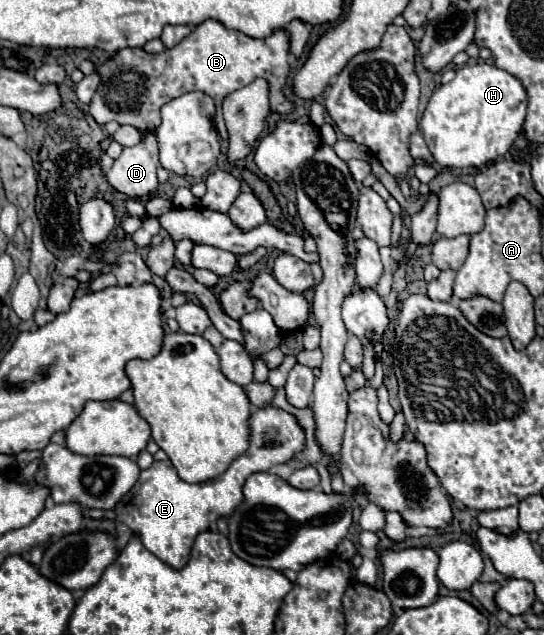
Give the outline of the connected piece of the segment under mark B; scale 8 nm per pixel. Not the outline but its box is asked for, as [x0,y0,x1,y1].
[89,19,297,139]

